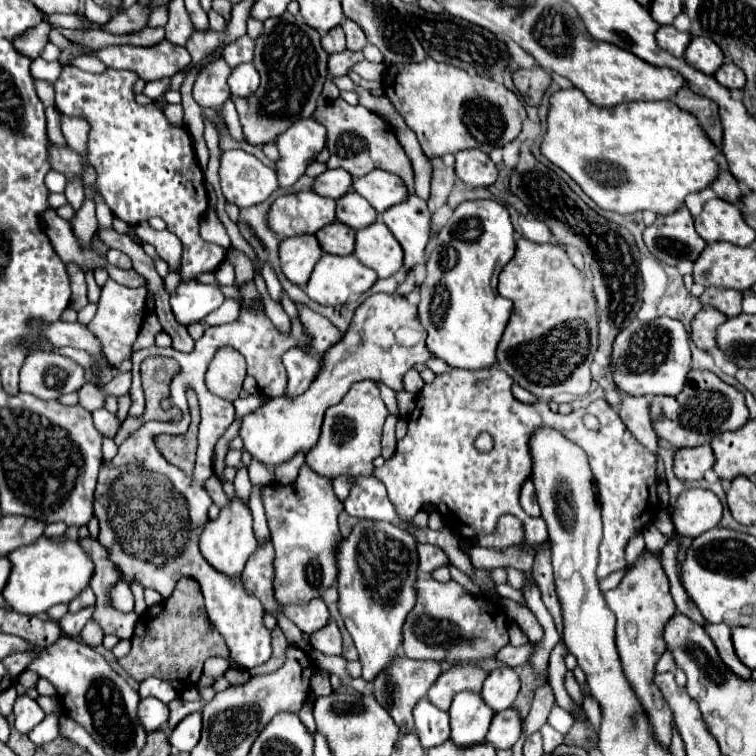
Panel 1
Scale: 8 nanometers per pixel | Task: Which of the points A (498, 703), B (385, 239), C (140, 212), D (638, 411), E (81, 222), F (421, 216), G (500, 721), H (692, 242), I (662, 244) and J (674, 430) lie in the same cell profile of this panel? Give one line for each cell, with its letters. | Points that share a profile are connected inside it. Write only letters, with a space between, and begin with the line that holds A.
A
B
C
D
E
F
G
H I
J

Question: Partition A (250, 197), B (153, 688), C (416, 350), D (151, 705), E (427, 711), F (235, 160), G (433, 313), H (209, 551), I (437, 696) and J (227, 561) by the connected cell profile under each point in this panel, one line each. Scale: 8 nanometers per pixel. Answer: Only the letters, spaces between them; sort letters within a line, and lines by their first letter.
A F
B
C
D
E
G
H J
I

